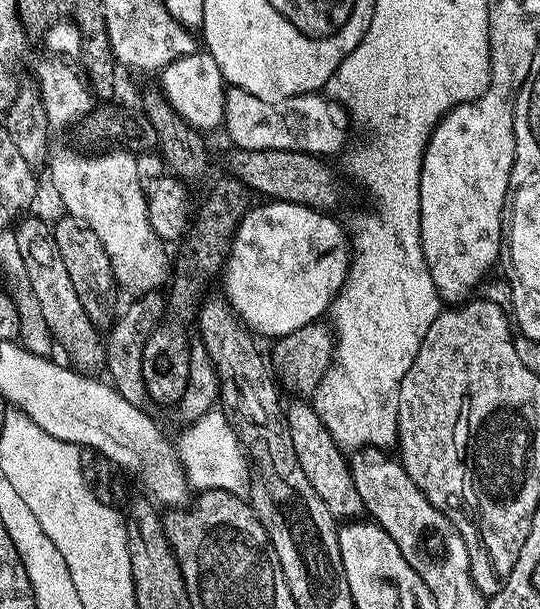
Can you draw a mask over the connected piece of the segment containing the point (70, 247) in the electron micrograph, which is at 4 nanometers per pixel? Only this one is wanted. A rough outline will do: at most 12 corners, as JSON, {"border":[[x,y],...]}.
{"border":[[81,219],[53,230],[93,325],[110,326],[117,286],[109,255]]}

